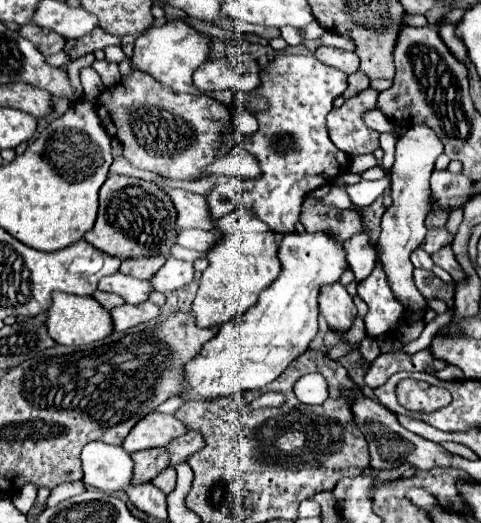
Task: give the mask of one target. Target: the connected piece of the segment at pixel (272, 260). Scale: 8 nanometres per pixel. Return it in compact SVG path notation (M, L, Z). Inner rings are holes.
M234 210L222 216L216 220L216 230L220 232L220 240L206 256L210 266L202 272L200 288L192 302L192 314L200 328L222 326L228 320L242 316L252 304L256 304L258 294L280 274L274 232L254 218L250 210Z

